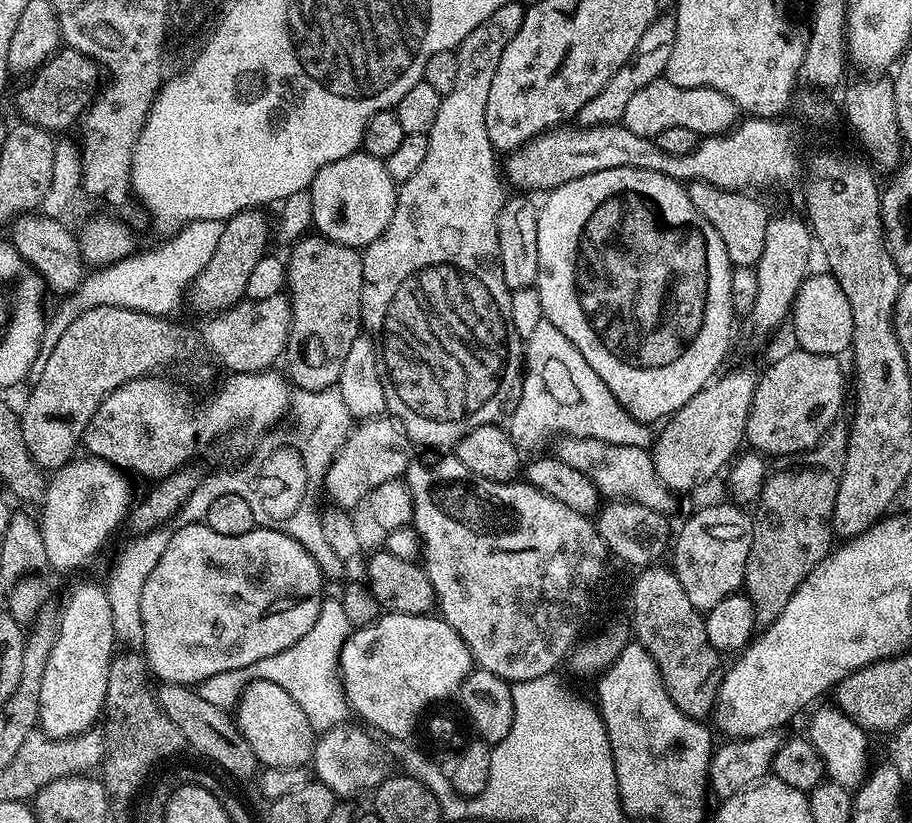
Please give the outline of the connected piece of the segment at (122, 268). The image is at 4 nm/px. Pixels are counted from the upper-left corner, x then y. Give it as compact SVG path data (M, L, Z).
M189 220L165 244L152 248L149 252L133 251L131 256L105 264L99 270L92 270L85 275L76 292L63 297L59 301L56 313L47 317L42 346L38 350L35 371L46 370L46 361L50 359L50 350L58 346L58 338L62 338L66 326L78 318L86 310L94 306L122 306L126 310L138 310L142 314L154 314L167 317L172 308L172 300L187 293L192 279L200 273L214 255L214 246L218 246L218 238L222 238L224 221L222 220Z

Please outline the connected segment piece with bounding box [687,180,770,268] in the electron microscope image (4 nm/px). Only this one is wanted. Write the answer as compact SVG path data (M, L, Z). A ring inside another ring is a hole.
M701 180L691 181L687 185L690 202L694 202L694 210L718 230L718 238L722 238L722 246L726 246L728 260L737 268L755 266L762 258L762 245L766 242L766 226L770 212L764 209L760 200L748 192L727 192L724 188L710 186Z

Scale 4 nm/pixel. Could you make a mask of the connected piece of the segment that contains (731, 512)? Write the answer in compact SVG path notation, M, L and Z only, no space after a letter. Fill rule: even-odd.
M723 502L709 508L697 508L689 520L684 520L678 530L688 532L692 536L692 556L688 556L688 548L684 548L684 556L680 556L680 569L675 574L682 582L682 590L690 597L690 602L701 612L707 614L722 598L733 595L736 589L736 576L744 576L740 572L740 564L746 566L744 558L744 540L740 540L740 528L752 528L753 517L748 516L743 507L732 502ZM732 528L736 528L736 540L732 540ZM732 580L732 584L728 584Z

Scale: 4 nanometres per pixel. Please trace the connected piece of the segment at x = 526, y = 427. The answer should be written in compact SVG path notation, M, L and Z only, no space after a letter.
M544 319L534 334L526 337L526 367L522 375L524 387L520 389L520 400L511 409L512 421L506 424L506 431L517 448L536 448L543 440L551 441L563 434L651 449L653 429L641 420L635 420L621 406L618 398L610 394L606 382L590 370L590 362L578 354L574 342L570 342L570 338L549 320Z

